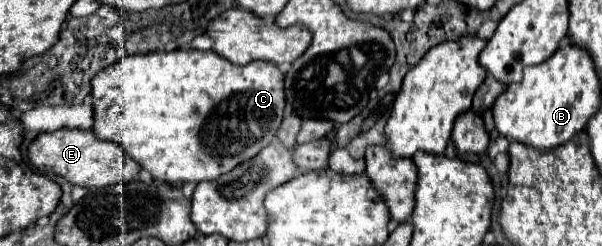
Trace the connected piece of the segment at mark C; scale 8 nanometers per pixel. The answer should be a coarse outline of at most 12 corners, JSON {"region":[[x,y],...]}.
{"region":[[212,50],[126,56],[92,132],[152,178],[216,180],[264,150],[284,74]]}

